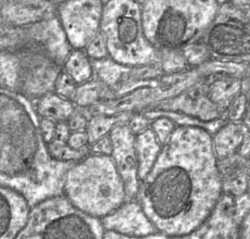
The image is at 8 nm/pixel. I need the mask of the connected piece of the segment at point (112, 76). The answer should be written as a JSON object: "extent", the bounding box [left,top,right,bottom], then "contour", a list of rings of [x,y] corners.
{"extent":[89,57,158,97],"contour":[[[109,57],[101,59],[89,58],[89,61],[94,77],[112,89],[117,97],[125,96],[137,88],[155,86],[158,82],[158,78],[130,80],[131,67],[119,64]]]}

